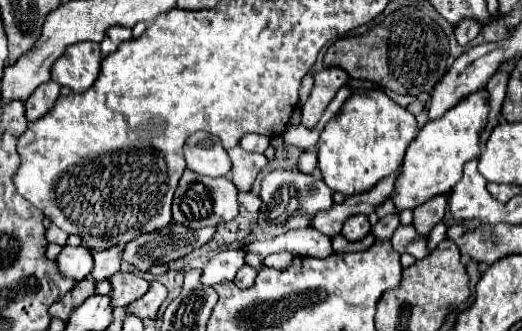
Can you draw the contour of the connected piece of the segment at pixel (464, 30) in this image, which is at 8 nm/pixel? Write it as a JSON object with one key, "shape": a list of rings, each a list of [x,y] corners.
{"shape":[[[464,18],[464,20],[460,20],[458,22],[458,26],[456,26],[456,40],[458,40],[458,44],[460,46],[464,46],[464,44],[468,44],[470,40],[474,40],[476,36],[478,36],[478,32],[484,28],[484,24],[480,24],[480,22],[476,22],[476,20],[468,20],[468,18]]]}

